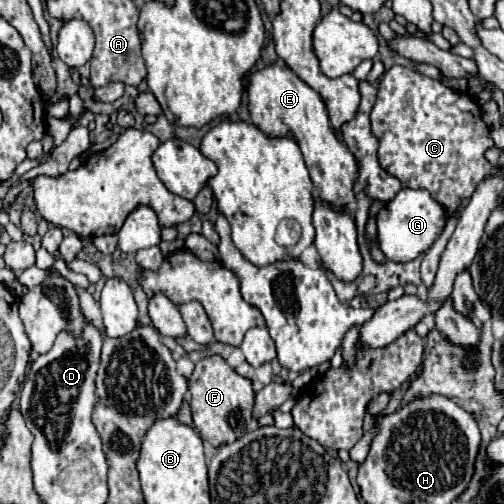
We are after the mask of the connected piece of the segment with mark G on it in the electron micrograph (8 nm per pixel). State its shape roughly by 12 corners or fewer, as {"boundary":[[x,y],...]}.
{"boundary":[[401,190],[377,214],[391,262],[439,238],[447,212],[427,190]]}

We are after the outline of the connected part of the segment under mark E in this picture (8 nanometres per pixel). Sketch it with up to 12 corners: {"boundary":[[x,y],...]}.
{"boundary":[[289,66],[245,74],[249,114],[299,142],[319,198],[355,202],[355,156]]}

